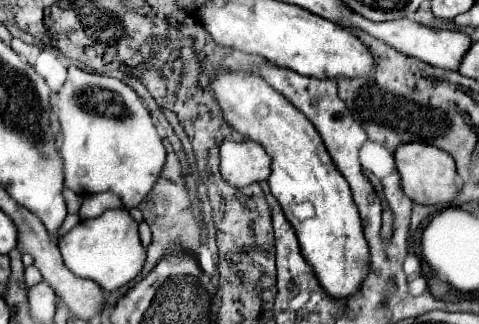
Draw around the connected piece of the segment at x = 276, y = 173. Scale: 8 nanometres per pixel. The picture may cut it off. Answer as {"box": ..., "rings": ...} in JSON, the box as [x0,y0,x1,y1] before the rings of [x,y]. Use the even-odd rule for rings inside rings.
{"box":[214,72,370,300],"rings":[[[244,72],[218,74],[214,92],[226,122],[246,138],[262,144],[272,156],[272,174],[268,178],[270,192],[280,202],[286,220],[292,224],[302,256],[312,266],[320,286],[332,300],[348,300],[348,296],[354,296],[360,290],[364,276],[370,272],[370,248],[350,186],[334,166],[320,134],[302,112],[292,108],[292,104],[260,76]]]}

